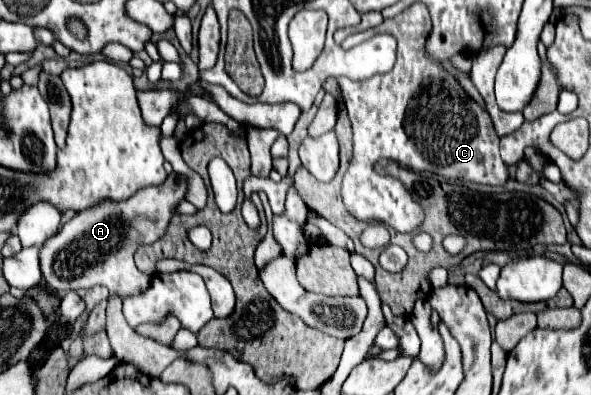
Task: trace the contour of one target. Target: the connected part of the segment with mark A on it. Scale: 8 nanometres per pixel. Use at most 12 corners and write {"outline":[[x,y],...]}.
{"outline":[[187,182],[79,212],[43,242],[57,294],[103,284],[137,296],[139,244],[165,234]]}

